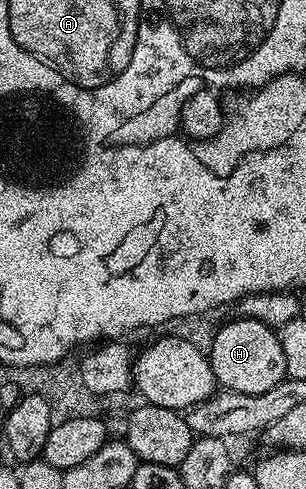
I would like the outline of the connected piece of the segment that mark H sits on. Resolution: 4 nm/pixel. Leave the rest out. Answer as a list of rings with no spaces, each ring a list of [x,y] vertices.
[[[233,318],[228,321],[218,328],[213,343],[207,346],[207,357],[217,386],[223,390],[247,392],[248,394],[258,394],[275,388],[275,384],[279,384],[287,376],[287,360],[283,360],[283,348],[278,331],[259,320],[250,318]]]

